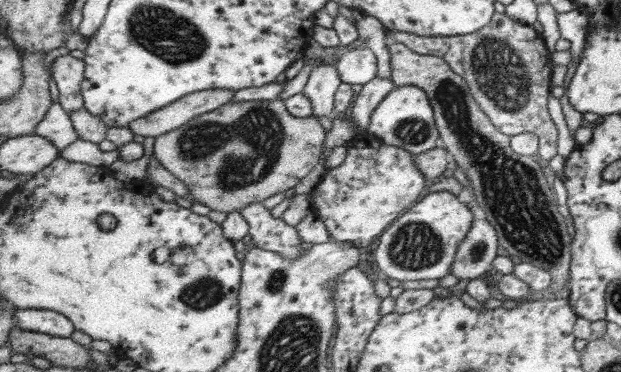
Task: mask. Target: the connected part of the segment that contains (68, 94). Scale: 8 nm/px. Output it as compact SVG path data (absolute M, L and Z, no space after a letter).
M68 53L54 61L53 77L58 87L59 102L69 113L85 108L83 83L86 68L83 59Z

